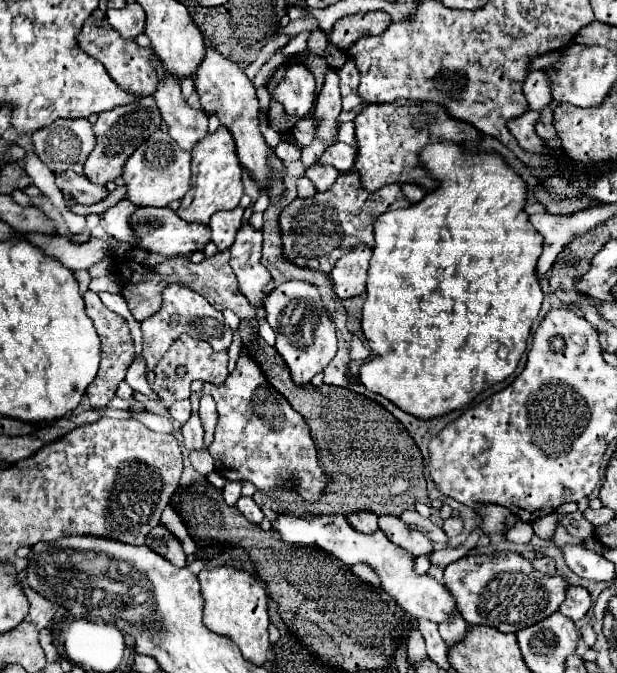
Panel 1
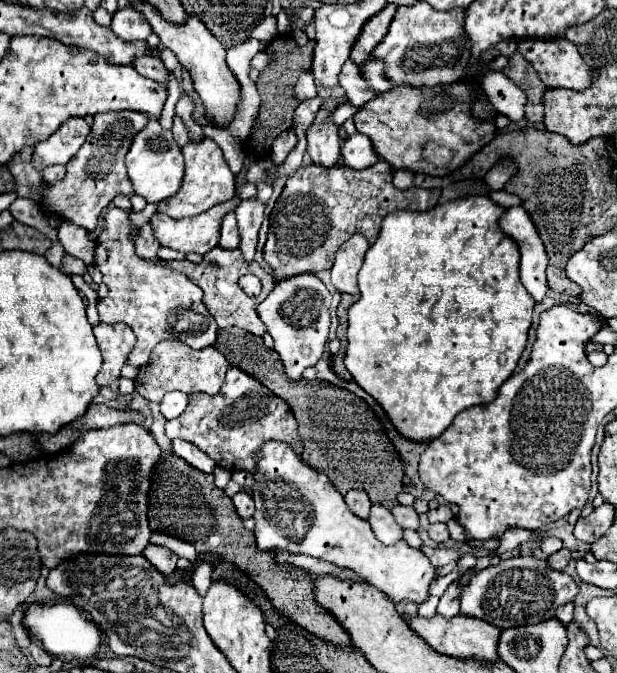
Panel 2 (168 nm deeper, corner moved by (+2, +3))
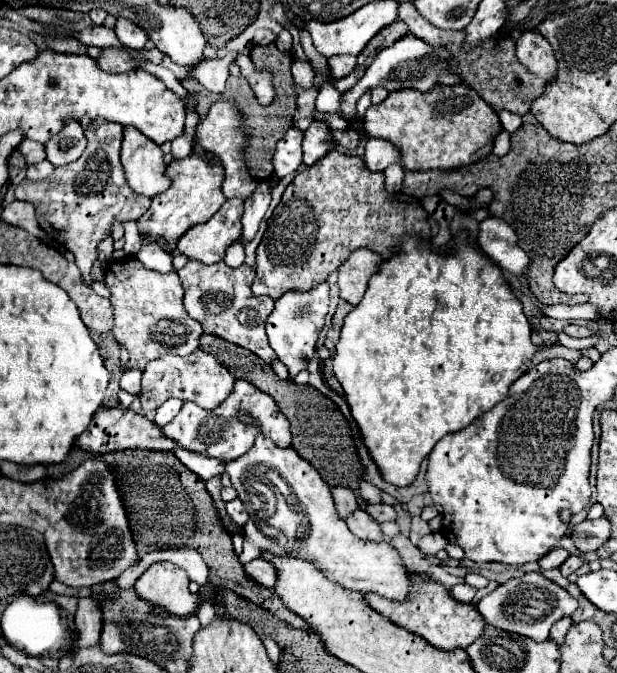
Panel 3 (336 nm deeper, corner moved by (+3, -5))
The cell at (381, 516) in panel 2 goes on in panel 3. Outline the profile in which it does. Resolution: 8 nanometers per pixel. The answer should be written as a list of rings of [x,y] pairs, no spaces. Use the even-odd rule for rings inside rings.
[[[356,509],[348,519],[346,519],[348,529],[360,537],[360,539],[368,539],[368,541],[380,541],[382,539],[382,531],[380,525],[362,509]]]

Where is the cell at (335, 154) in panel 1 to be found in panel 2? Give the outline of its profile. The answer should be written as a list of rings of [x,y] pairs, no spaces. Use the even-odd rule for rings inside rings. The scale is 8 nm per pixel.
[[[353,133],[349,139],[341,143],[341,163],[353,169],[371,167],[377,161],[373,145],[367,135]]]

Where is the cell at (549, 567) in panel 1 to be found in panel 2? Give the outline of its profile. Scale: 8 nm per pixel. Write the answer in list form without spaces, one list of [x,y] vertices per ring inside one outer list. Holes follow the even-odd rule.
[[[561,549],[561,551],[553,553],[551,557],[547,557],[547,565],[549,565],[551,569],[559,569],[559,571],[561,571],[563,567],[567,567],[569,559],[571,559],[571,553],[569,553],[567,549]]]

